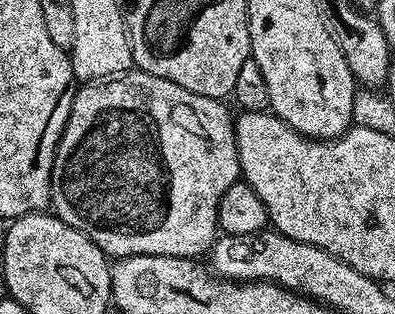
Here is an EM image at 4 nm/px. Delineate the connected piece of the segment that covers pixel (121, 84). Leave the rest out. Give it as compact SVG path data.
M137 68L109 80L79 85L75 89L70 115L58 141L54 157L54 167L50 177L50 200L53 213L63 218L72 228L87 234L107 256L114 260L137 254L193 259L205 255L220 234L218 228L220 196L224 196L224 192L228 192L228 188L232 188L232 184L239 181L242 173L238 159L238 138L234 135L235 119L232 114L230 118L230 110L226 105L225 101L188 92L188 88L180 88L180 84L172 84L172 80L146 74Z

